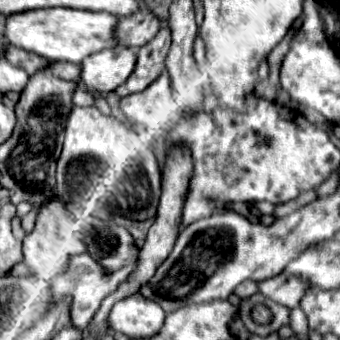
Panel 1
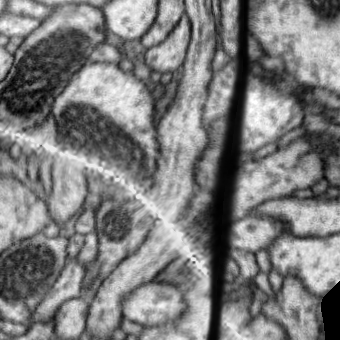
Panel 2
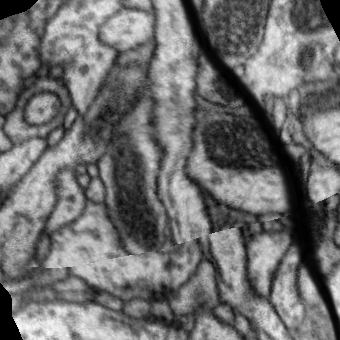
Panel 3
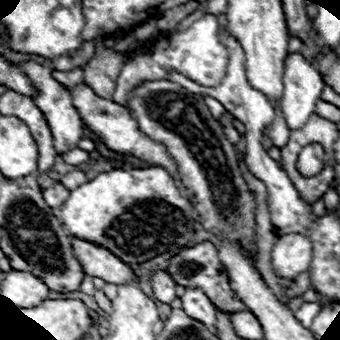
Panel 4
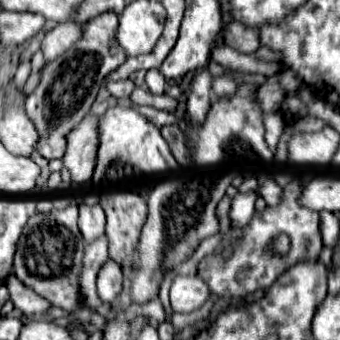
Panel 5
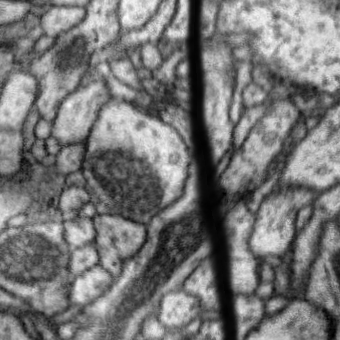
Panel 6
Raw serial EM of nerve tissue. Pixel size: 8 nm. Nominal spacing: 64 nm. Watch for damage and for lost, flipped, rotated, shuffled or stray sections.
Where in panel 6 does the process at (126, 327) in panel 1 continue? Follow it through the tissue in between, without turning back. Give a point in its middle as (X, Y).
(177, 309)

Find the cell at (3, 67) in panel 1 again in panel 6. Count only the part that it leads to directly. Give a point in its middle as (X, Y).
(58, 19)

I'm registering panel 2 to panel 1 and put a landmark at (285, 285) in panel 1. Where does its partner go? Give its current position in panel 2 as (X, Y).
(240, 236)

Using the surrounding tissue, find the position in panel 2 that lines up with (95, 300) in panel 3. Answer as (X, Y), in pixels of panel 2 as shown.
(302, 86)

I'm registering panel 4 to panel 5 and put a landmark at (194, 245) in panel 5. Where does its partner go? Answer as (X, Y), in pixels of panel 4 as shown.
(263, 217)

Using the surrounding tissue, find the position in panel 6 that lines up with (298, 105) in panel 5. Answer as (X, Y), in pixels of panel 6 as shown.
(255, 92)

